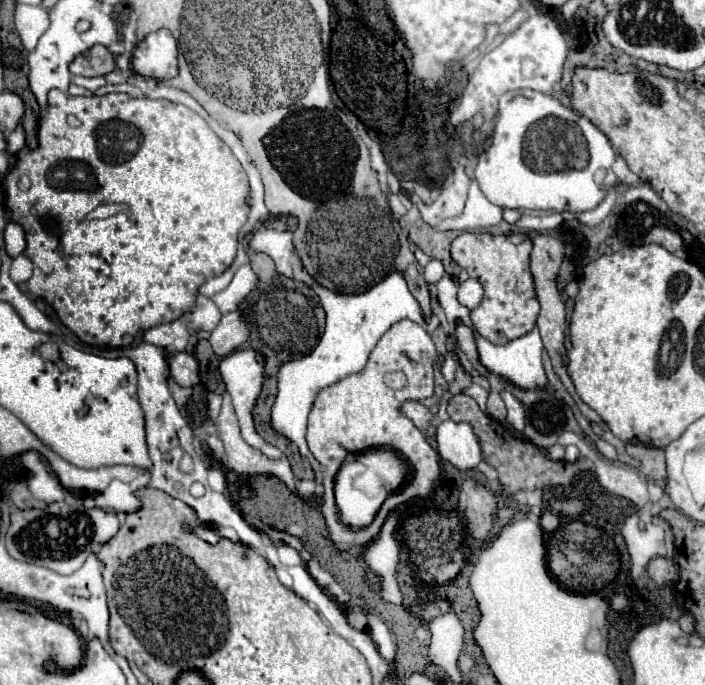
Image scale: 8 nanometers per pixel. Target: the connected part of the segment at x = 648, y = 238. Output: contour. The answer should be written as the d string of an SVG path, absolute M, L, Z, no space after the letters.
M663 226L653 227L644 237L644 244L661 244L665 246L669 252L677 252L683 248L684 243L680 234L669 230L669 228L663 228Z

